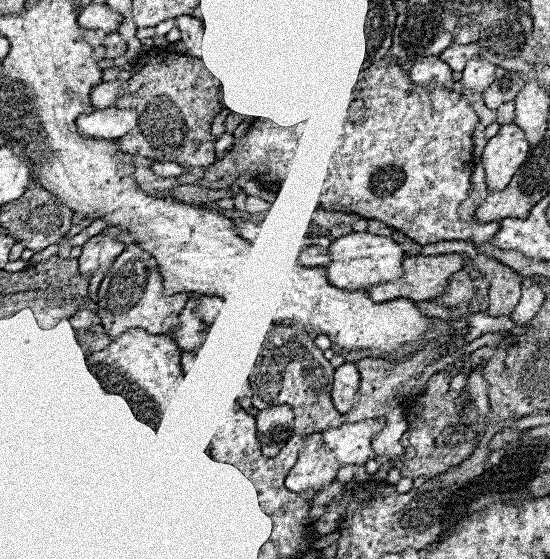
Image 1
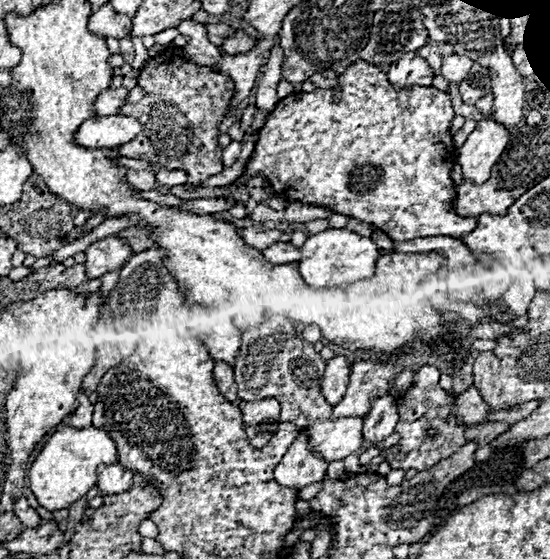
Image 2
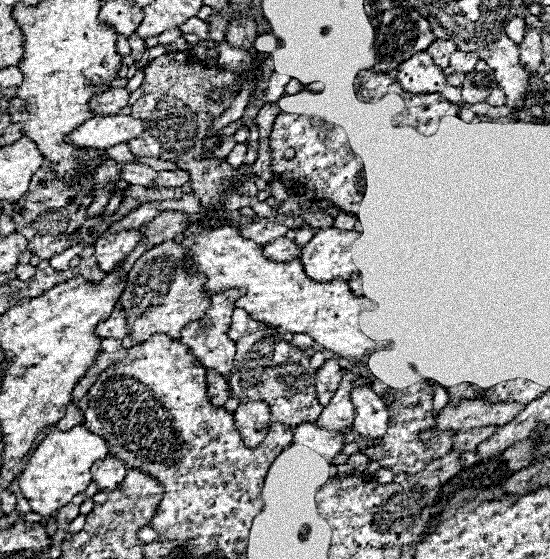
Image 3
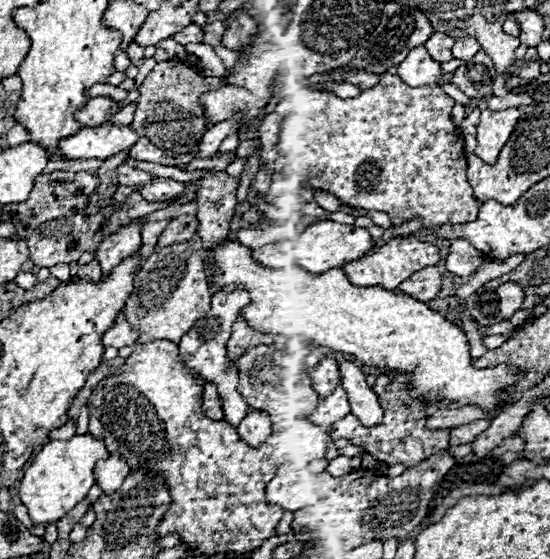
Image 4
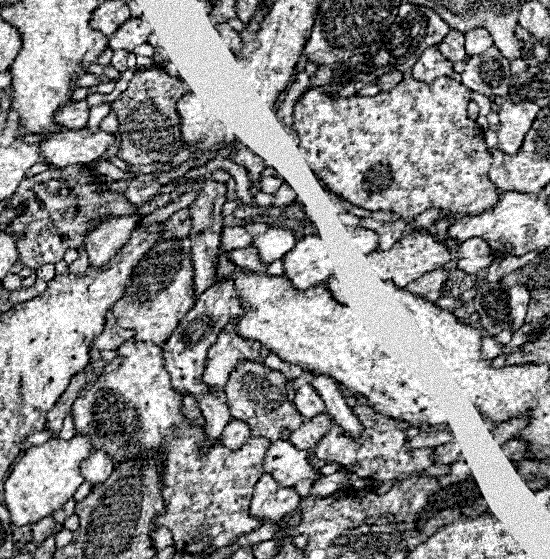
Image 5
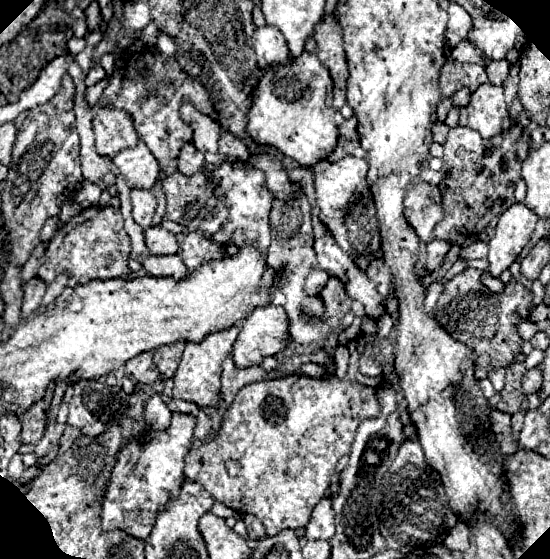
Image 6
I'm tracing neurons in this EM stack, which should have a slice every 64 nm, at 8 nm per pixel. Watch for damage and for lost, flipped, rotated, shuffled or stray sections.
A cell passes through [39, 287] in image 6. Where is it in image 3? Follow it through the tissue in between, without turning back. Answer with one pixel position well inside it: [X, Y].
[465, 441]

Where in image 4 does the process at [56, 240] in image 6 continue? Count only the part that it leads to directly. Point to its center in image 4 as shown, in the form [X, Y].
[402, 438]

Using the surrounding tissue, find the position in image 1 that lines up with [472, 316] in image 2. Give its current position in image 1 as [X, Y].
[482, 325]

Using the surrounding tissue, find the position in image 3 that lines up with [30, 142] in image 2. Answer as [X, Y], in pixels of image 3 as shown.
[38, 140]

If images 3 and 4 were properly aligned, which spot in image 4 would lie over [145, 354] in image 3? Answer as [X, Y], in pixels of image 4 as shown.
[146, 362]

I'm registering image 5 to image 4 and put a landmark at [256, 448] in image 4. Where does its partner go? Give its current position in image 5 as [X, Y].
[239, 452]

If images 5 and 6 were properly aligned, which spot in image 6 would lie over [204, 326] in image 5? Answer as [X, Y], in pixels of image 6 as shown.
[289, 215]

